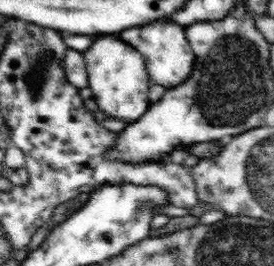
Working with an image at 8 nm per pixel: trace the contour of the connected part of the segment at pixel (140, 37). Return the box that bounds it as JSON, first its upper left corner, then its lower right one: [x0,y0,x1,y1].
[119,20,195,89]

